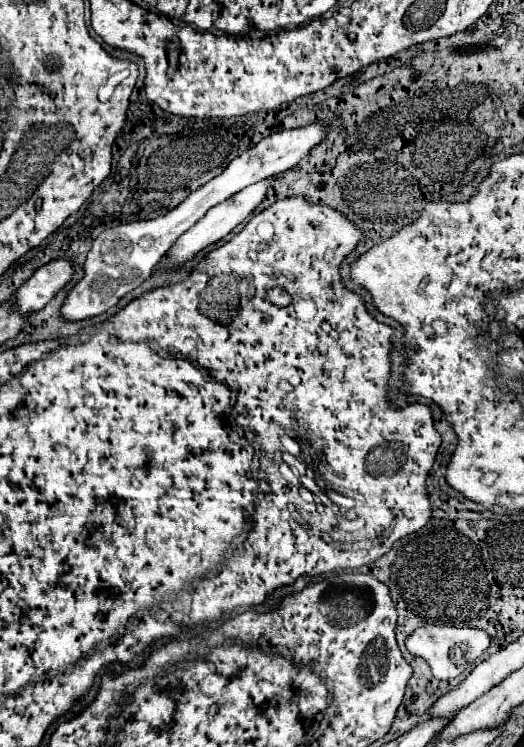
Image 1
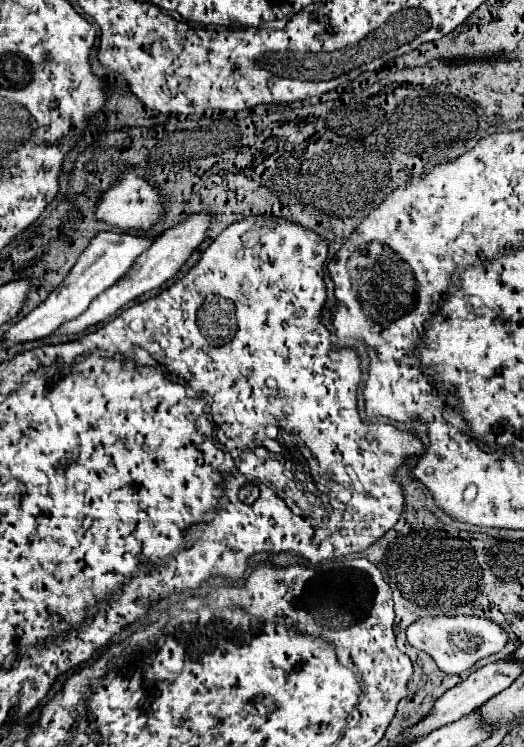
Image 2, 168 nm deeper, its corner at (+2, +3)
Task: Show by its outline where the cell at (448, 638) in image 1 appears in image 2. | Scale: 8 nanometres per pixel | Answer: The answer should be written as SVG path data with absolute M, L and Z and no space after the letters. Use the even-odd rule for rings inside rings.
M456 615L456 617L422 617L416 619L408 629L408 643L420 651L426 651L444 673L462 673L474 667L476 661L498 653L506 641L506 631L496 625L494 621L488 621L484 617L472 617L472 615Z

